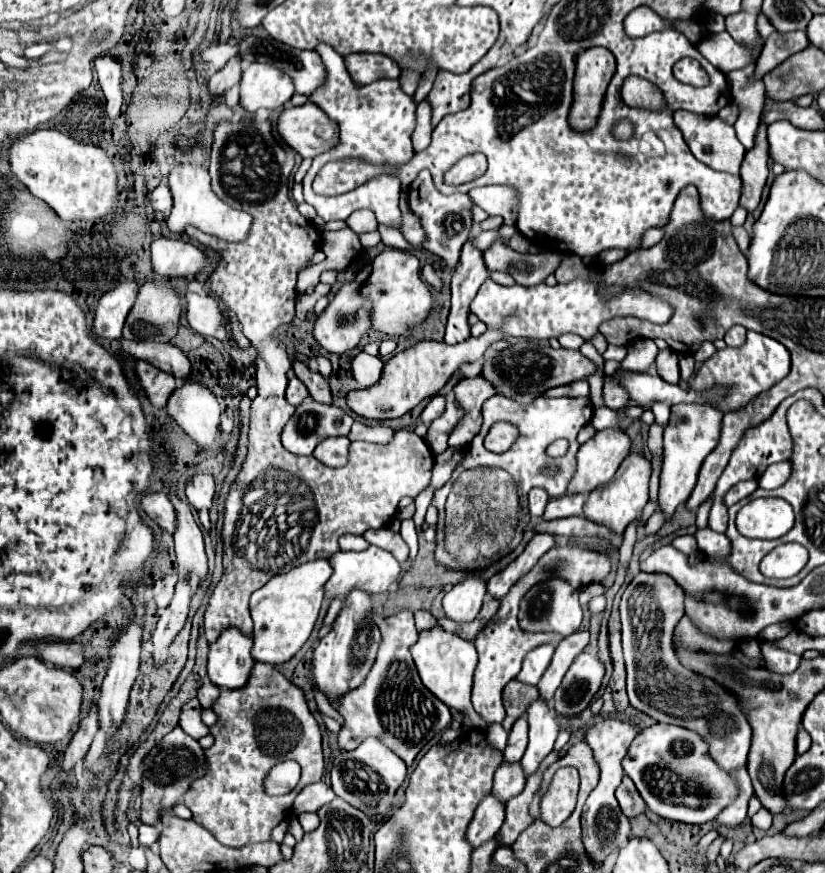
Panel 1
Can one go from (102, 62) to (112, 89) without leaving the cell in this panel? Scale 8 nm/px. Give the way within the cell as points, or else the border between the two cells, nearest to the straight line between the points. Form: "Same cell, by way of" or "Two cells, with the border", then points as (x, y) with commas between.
Same cell, by way of (103, 76)

